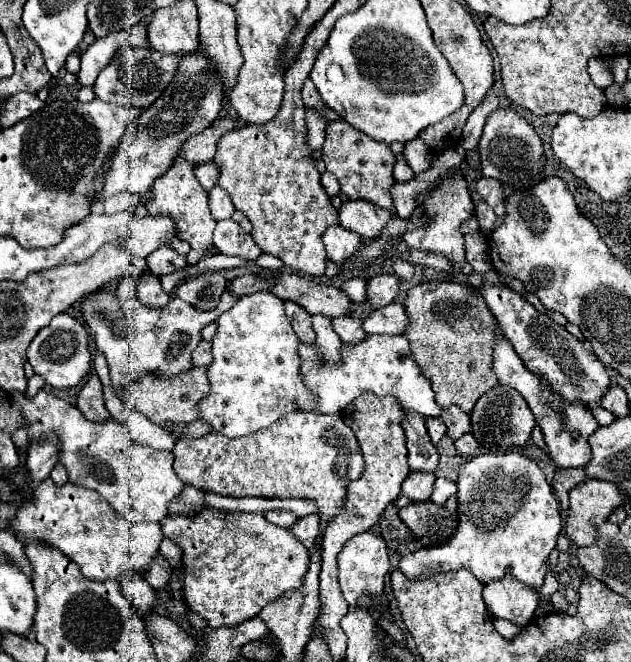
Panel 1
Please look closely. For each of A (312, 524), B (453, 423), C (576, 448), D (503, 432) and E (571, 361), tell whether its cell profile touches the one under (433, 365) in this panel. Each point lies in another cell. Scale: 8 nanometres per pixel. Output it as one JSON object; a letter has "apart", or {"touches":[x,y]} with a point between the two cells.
{"A":"apart","B":{"touches":[457,406]},"C":{"touches":[493,359]},"D":{"touches":[481,396]},"E":{"touches":[489,310]}}

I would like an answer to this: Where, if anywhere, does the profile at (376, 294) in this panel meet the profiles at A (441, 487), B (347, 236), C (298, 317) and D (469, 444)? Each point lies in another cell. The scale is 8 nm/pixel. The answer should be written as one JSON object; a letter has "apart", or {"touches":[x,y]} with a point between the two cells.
{"A":"apart","B":"apart","C":"apart","D":"apart"}

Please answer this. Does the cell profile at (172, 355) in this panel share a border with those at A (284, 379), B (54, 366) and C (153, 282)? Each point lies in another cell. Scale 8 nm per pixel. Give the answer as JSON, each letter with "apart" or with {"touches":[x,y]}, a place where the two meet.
{"A":{"touches":[227,310]},"B":{"touches":[79,321]},"C":{"touches":[149,305]}}

